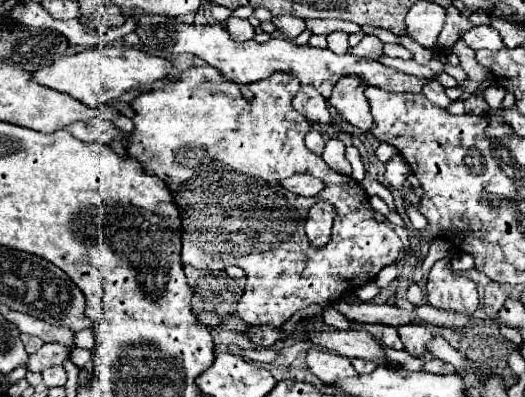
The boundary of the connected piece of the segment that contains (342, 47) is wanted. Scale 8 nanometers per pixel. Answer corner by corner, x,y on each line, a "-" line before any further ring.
333,32
327,36
327,42
329,42
329,50
333,50
335,54
347,54
349,50
349,42
347,42
349,34
345,32

